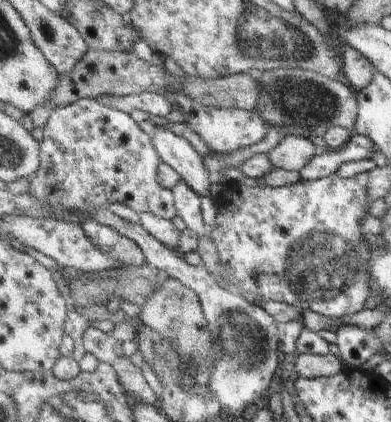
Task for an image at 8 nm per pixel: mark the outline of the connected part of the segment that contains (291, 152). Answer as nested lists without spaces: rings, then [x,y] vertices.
[[[287,136],[268,152],[268,158],[278,168],[302,172],[314,156],[320,156],[322,148],[313,144],[314,141],[298,136]]]

